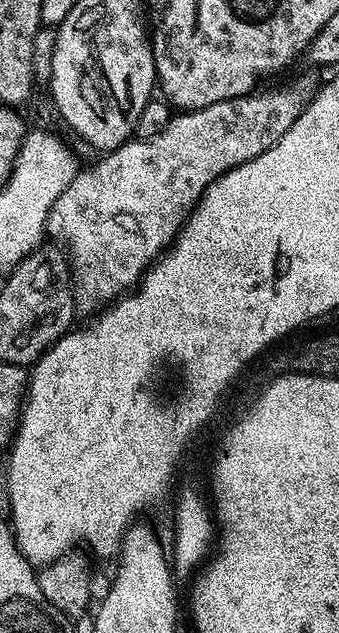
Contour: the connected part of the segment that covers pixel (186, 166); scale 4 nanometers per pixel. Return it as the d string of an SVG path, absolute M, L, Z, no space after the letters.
M302 74L279 90L266 90L263 94L251 92L242 98L208 104L208 108L175 113L160 136L152 136L152 140L143 142L128 141L103 153L95 166L79 169L72 184L60 192L60 200L52 204L52 212L48 212L46 221L47 235L59 242L55 243L64 248L68 259L75 307L79 311L101 311L137 286L142 275L182 231L182 225L202 199L203 192L232 168L275 146L319 89L320 81L316 75Z

